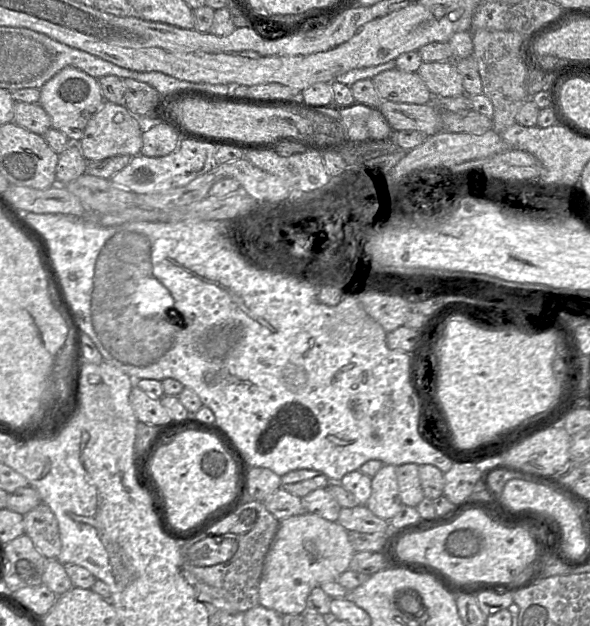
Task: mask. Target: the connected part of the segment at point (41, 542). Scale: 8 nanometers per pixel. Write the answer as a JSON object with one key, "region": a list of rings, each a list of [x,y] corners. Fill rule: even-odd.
{"region":[[[40,503],[23,515],[24,534],[33,542],[36,549],[46,559],[57,559],[61,551],[58,522],[45,504]]]}

